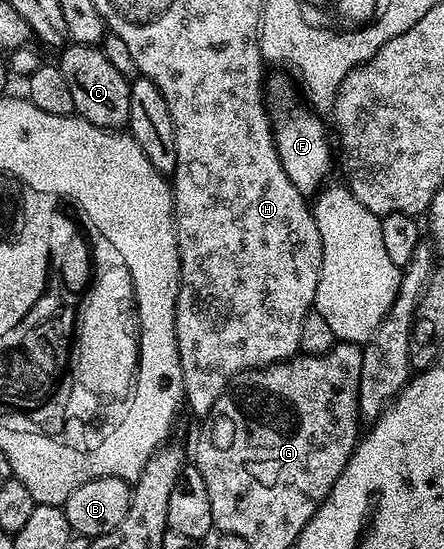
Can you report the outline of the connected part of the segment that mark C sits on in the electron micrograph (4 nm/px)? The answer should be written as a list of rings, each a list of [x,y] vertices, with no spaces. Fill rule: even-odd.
[[[69,44],[59,51],[58,65],[74,99],[79,117],[105,128],[127,127],[130,116],[130,82],[106,60],[100,46]]]

